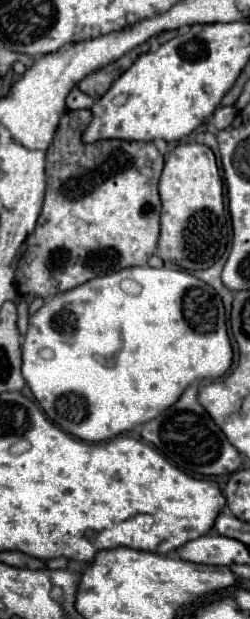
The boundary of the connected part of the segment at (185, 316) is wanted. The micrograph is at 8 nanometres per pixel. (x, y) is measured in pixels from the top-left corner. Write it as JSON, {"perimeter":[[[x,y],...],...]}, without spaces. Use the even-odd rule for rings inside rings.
{"perimeter":[[[152,256],[147,265],[128,267],[122,269],[122,271],[104,275],[104,277],[90,279],[84,285],[78,285],[70,291],[58,293],[52,299],[48,299],[44,303],[44,307],[38,309],[30,317],[28,333],[26,333],[26,339],[24,339],[24,345],[22,345],[22,375],[28,383],[28,387],[32,389],[36,401],[46,411],[46,415],[52,423],[58,423],[66,433],[72,433],[82,441],[98,443],[98,441],[112,439],[112,437],[116,437],[124,431],[130,431],[136,425],[152,421],[162,411],[172,407],[190,383],[202,381],[202,379],[218,379],[218,377],[226,375],[226,371],[232,365],[232,355],[234,355],[232,353],[232,343],[230,343],[228,329],[226,329],[226,311],[224,311],[224,305],[222,305],[222,299],[218,297],[218,293],[208,283],[204,283],[204,281],[196,279],[194,275],[186,273],[186,270],[175,266],[167,267],[162,259]]]}

